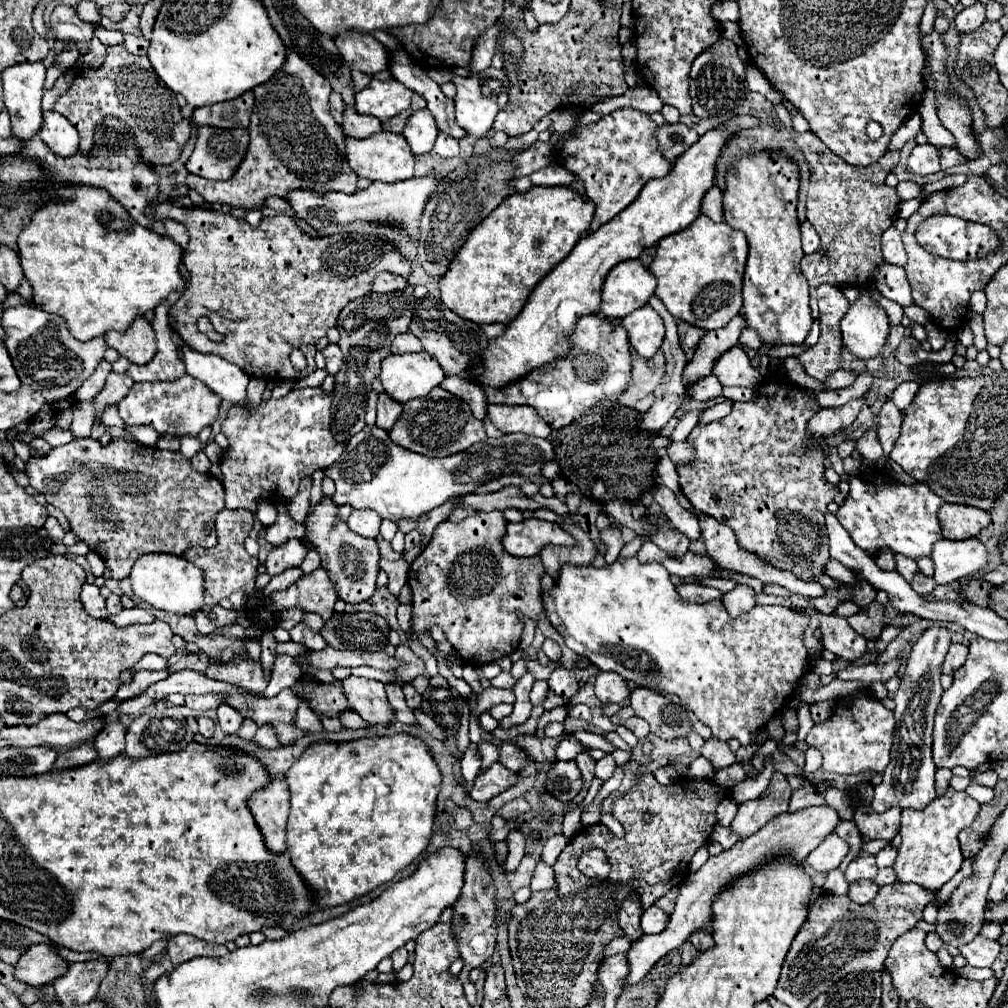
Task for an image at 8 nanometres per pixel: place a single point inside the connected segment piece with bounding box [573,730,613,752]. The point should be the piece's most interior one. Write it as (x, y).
(589, 739)

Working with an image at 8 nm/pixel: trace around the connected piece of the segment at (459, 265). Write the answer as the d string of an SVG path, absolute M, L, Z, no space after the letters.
M533 186L525 194L507 196L479 224L479 228L471 232L471 236L451 262L447 276L439 280L441 302L461 318L467 318L477 324L493 324L493 322L511 324L523 310L535 286L573 250L577 240L589 230L593 210L595 204L587 196L581 196L577 190L573 190L571 186L549 186L549 188Z

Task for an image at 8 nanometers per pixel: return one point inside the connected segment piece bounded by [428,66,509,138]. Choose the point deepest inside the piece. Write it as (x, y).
(479, 97)

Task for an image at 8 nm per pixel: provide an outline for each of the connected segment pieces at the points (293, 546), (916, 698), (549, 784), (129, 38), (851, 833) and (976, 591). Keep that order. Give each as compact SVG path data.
M289 540L281 546L275 546L271 550L271 554L267 556L267 562L265 562L267 572L271 576L275 576L275 574L281 574L287 568L297 568L303 562L303 558L307 556L307 550L309 548L299 540Z
M941 626L927 628L921 638L913 644L913 650L907 660L901 686L895 694L895 732L891 762L883 772L883 782L875 786L875 796L871 806L875 812L885 812L891 806L923 810L931 800L935 800L935 762L931 756L931 734L933 734L933 716L939 706L943 688L939 684L941 664L951 646L951 632Z
M575 760L567 762L555 762L551 770L547 772L545 788L557 798L557 800L575 800L577 794L583 788L583 774L577 768Z
M125 34L125 42L123 46L127 48L127 52L131 54L145 54L149 48L149 40L145 40L143 36L133 36L133 34Z
M841 820L839 826L835 826L833 830L837 836L841 836L843 840L849 840L849 854L843 858L843 862L839 864L839 870L845 870L849 866L849 862L859 854L861 850L861 834L859 828L855 826L853 820Z
M971 580L965 588L963 588L963 594L967 600L971 600L973 604L981 606L981 608L989 608L989 594L991 594L991 588L995 588L993 584L989 582L979 582L979 580Z

